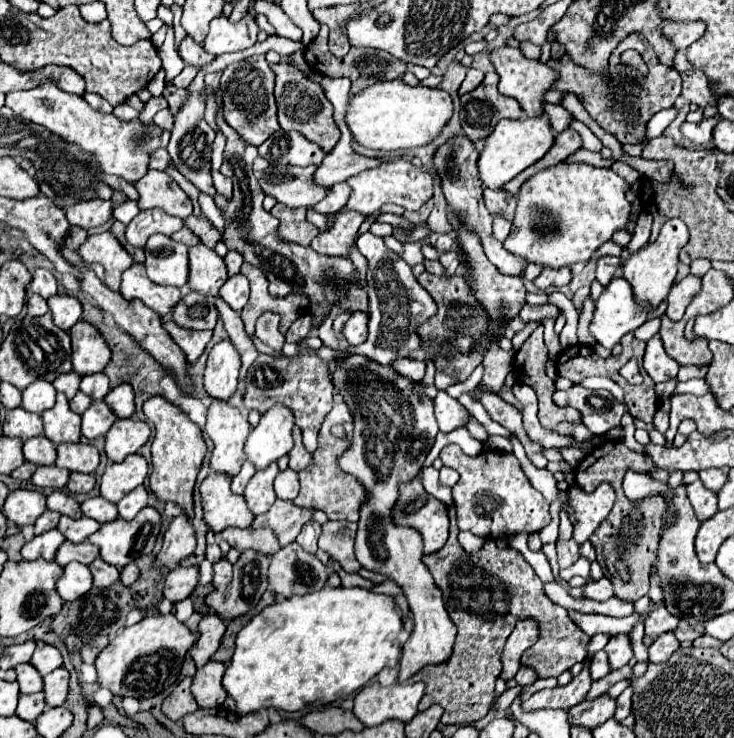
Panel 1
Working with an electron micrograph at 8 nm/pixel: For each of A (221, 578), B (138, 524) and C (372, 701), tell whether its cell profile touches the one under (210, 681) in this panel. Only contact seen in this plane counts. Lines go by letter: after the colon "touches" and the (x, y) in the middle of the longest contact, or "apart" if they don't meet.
A: apart
B: apart
C: apart

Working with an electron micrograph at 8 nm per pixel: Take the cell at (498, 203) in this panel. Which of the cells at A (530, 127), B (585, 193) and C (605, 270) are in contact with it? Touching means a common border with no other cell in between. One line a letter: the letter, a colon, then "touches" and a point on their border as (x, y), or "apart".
A: touches (492, 189)
B: touches (515, 208)
C: apart

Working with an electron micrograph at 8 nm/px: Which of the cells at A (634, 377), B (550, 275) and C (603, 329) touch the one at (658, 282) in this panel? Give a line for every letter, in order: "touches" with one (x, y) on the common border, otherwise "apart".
A: apart
B: apart
C: touches (632, 293)

